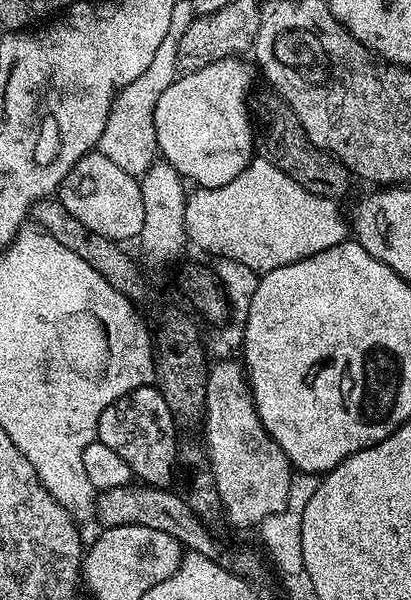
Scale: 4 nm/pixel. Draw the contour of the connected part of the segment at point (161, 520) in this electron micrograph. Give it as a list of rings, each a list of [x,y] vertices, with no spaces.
[[[129,485],[106,489],[99,492],[94,515],[101,519],[104,527],[142,525],[146,529],[158,529],[162,533],[170,533],[180,542],[181,548],[188,550],[189,547],[196,555],[204,555],[207,559],[214,560],[221,558],[220,543],[212,536],[213,528],[202,522],[194,513],[194,509],[186,505],[184,498],[168,487]]]

